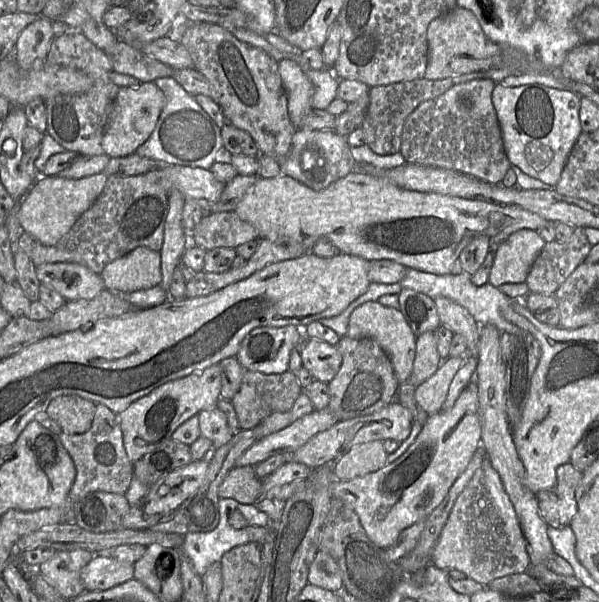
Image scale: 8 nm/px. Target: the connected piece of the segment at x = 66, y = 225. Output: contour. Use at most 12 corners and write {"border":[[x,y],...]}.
{"border":[[104,173],[40,175],[17,203],[24,233],[53,246],[102,193]]}

